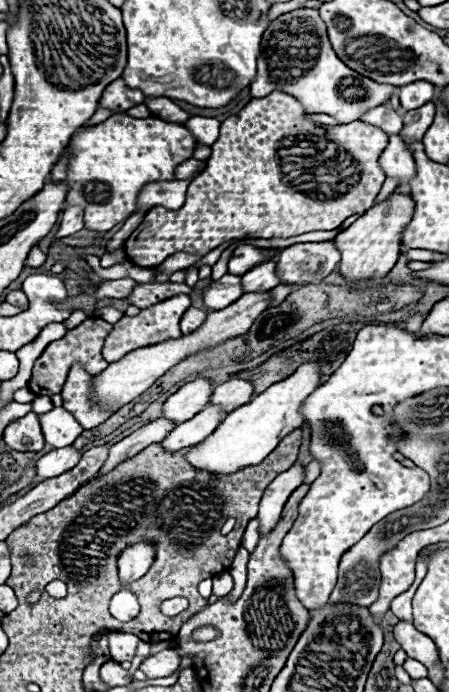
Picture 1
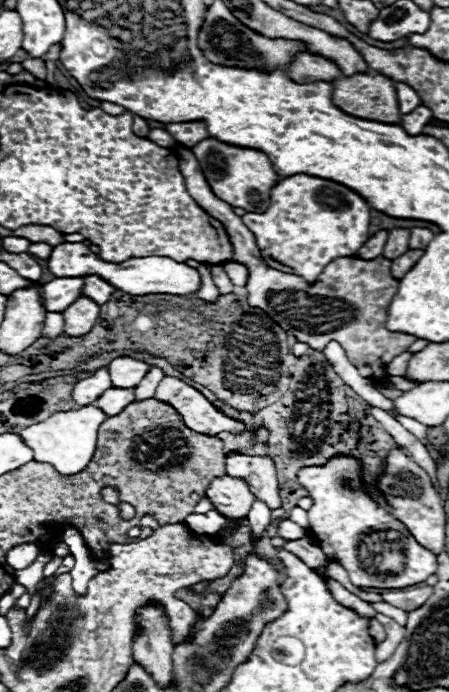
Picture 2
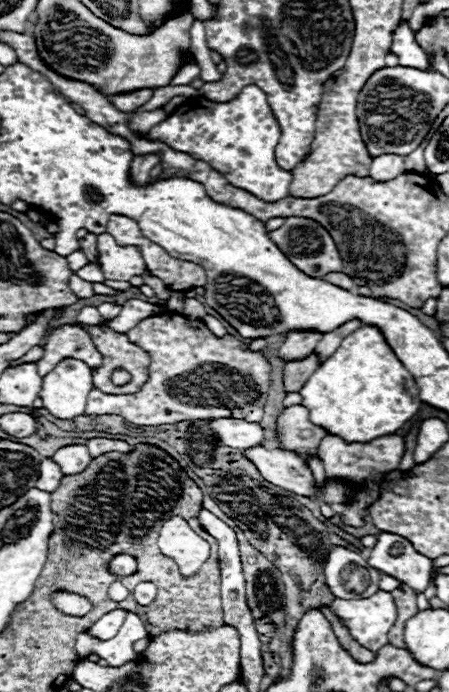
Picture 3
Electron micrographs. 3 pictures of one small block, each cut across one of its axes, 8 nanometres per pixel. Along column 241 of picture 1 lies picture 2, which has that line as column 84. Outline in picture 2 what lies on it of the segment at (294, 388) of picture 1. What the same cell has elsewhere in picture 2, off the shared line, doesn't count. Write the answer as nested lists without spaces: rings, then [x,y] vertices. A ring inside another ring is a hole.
[[[94,404],[82,406],[78,410],[68,410],[68,412],[56,412],[48,420],[40,424],[32,424],[20,432],[22,442],[34,452],[36,462],[46,462],[52,464],[56,472],[62,476],[74,476],[82,472],[88,462],[94,456],[96,450],[96,436],[98,436],[98,426],[106,420],[106,414],[96,408]]]

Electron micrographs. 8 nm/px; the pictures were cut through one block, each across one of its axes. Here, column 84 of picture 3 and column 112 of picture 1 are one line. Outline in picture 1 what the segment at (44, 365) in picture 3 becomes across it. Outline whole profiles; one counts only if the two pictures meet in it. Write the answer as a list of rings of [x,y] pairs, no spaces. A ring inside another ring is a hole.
[[[180,294],[180,296],[174,296],[174,298],[164,300],[160,304],[154,304],[150,308],[144,308],[138,316],[124,316],[124,318],[120,318],[114,324],[114,330],[110,332],[110,336],[104,342],[104,358],[108,362],[116,362],[124,354],[128,354],[128,352],[132,352],[136,348],[144,348],[148,344],[160,344],[160,342],[170,340],[170,338],[180,338],[182,332],[178,328],[178,322],[180,322],[180,316],[188,308],[190,308],[190,298]]]

